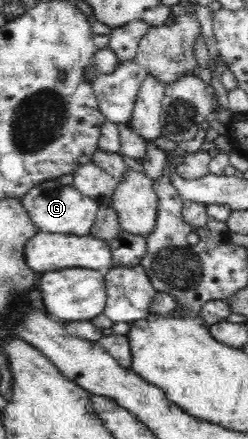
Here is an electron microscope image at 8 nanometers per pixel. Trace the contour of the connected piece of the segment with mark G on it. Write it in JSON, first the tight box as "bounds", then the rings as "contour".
{"bounds":[19,179,99,236],"contour":[[[57,179],[41,181],[19,198],[38,232],[88,236],[96,220],[99,203],[84,197],[73,185],[63,185]]]}

